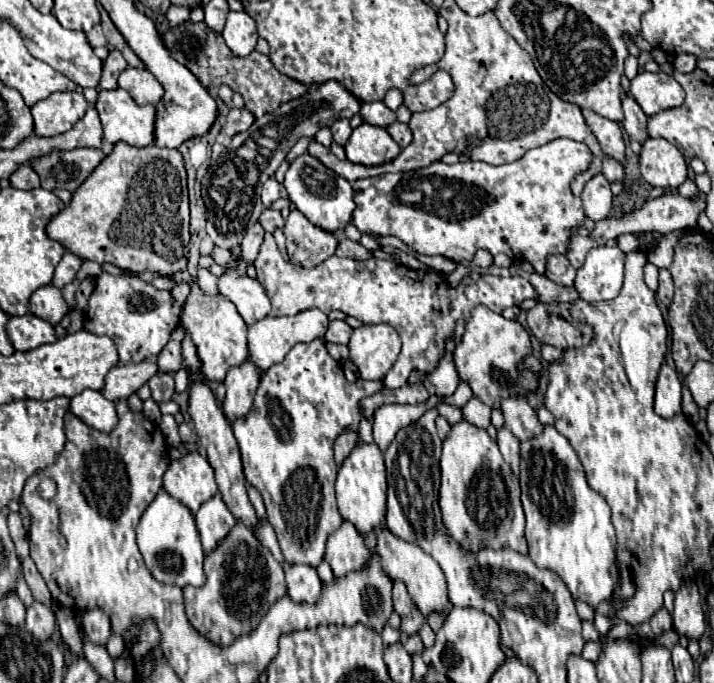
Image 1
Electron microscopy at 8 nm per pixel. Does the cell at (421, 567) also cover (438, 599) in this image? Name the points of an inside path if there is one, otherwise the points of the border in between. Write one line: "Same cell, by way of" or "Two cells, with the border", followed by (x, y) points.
Same cell, by way of (434, 589)

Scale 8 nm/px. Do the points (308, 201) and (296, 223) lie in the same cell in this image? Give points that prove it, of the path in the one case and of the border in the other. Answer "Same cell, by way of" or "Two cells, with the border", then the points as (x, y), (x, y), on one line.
Two cells, with the border (292, 207), (300, 211), (302, 215), (305, 215), (306, 219), (316, 227), (338, 235)

